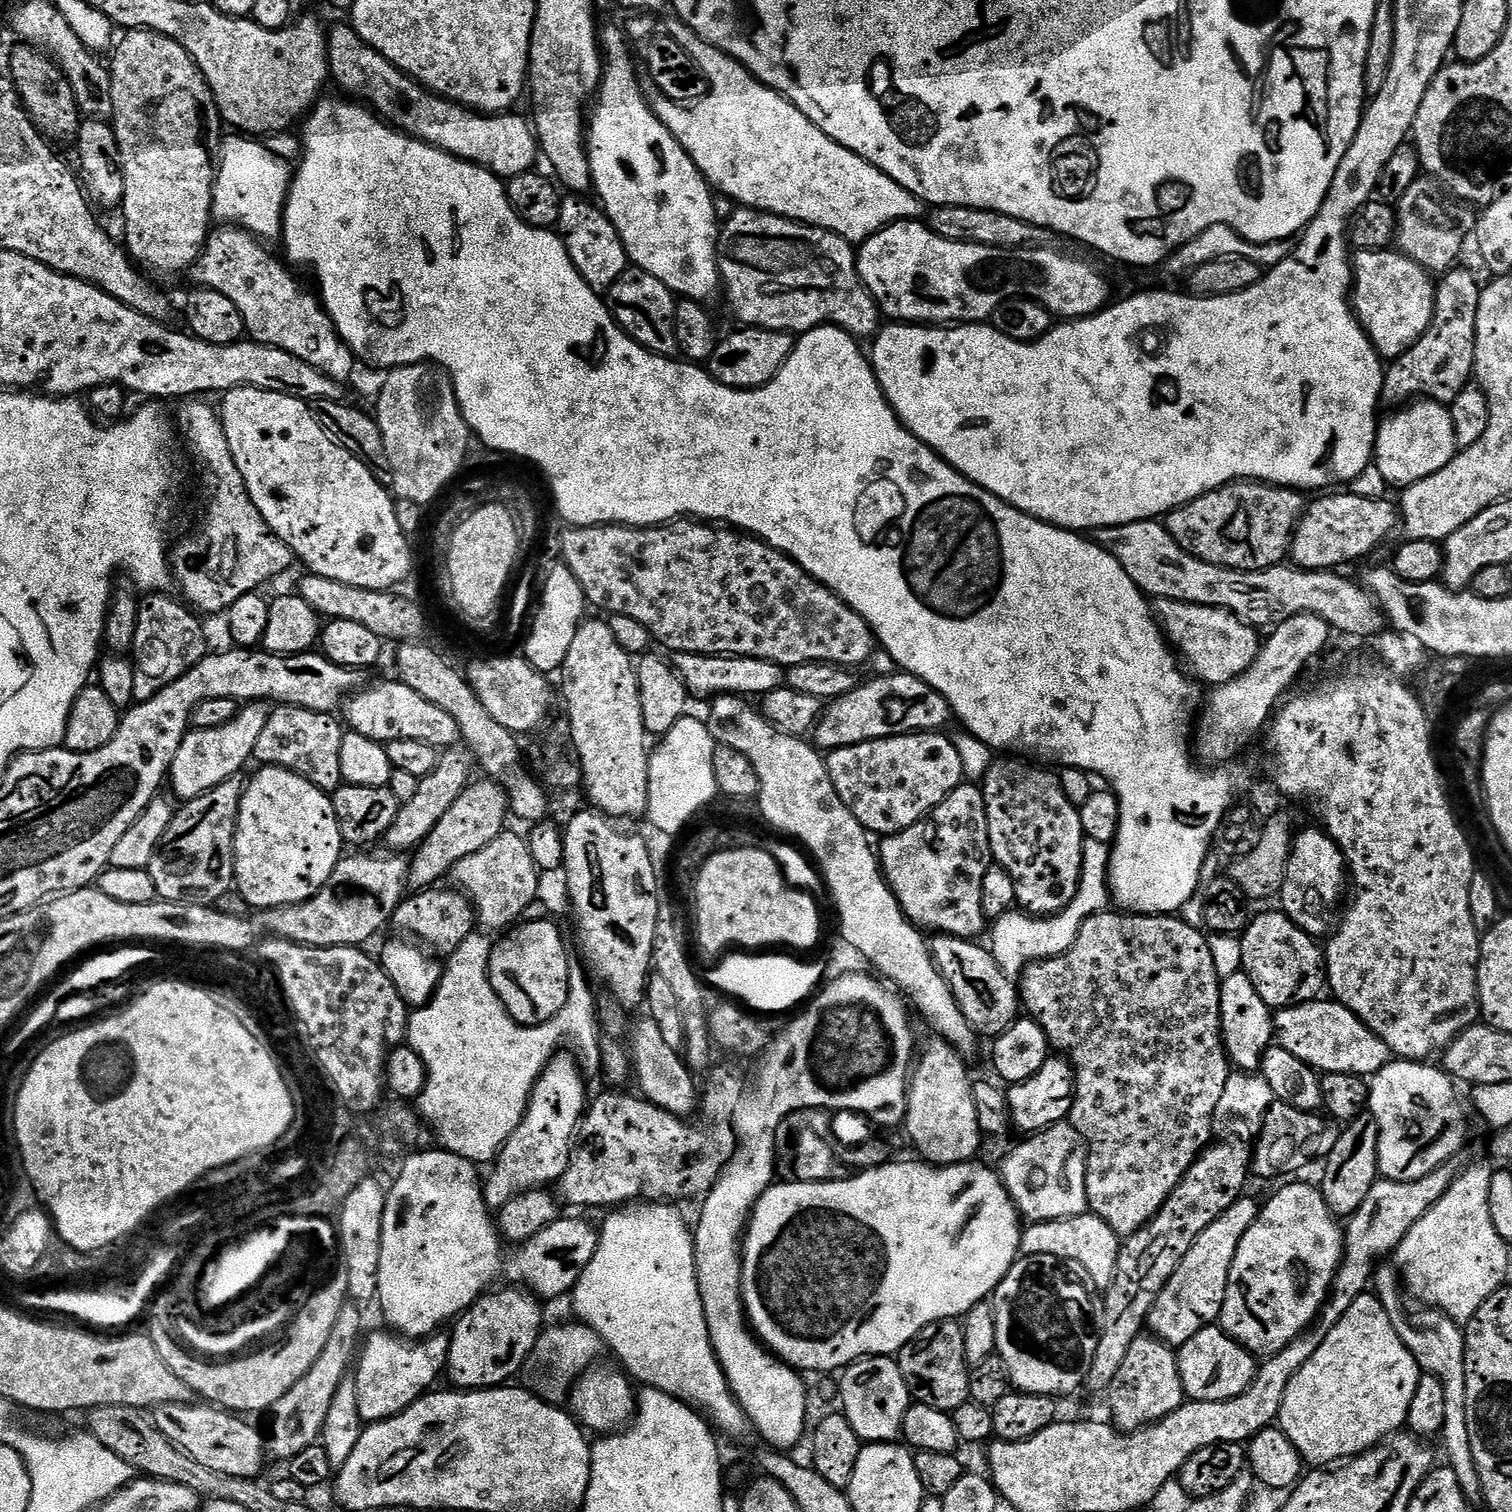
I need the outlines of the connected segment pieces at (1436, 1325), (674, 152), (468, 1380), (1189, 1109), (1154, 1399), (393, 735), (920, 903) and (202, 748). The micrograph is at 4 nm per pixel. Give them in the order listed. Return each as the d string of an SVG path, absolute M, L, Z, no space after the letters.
M1377 1267L1374 1273L1374 1294L1382 1302L1382 1306L1386 1306L1386 1314L1390 1314L1390 1322L1394 1322L1394 1330L1398 1330L1398 1338L1402 1338L1406 1350L1414 1354L1420 1369L1427 1375L1438 1378L1438 1382L1442 1382L1442 1388L1446 1390L1446 1422L1442 1433L1444 1452L1448 1455L1446 1464L1454 1470L1454 1474L1458 1474L1458 1486L1462 1486L1465 1494L1469 1498L1479 1497L1481 1491L1478 1466L1474 1462L1474 1450L1470 1450L1470 1426L1466 1426L1464 1328L1439 1308L1413 1302L1402 1283L1401 1273L1395 1267Z
M616 28L603 29L602 52L607 60L594 100L596 109L591 109L586 126L598 203L614 222L614 230L618 230L635 267L654 274L677 297L707 302L722 288L718 259L721 225L718 220L716 224L713 189L687 150L662 126L653 105L644 101L625 33Z
M508 1286L501 1292L489 1291L480 1297L467 1312L463 1313L451 1325L450 1350L448 1351L447 1379L452 1379L451 1387L456 1390L483 1390L499 1388L507 1385L511 1376L520 1372L524 1363L529 1363L530 1357L536 1351L536 1343L542 1329L545 1327L544 1312L540 1309L541 1301L531 1291L520 1286Z
M1120 910L1096 912L1078 930L1078 938L1070 950L1049 960L1035 960L1024 970L1018 980L1018 991L1027 1015L1042 1026L1049 1045L1056 1048L1070 1061L1076 1073L1076 1093L1072 1099L1072 1129L1084 1141L1090 1157L1091 1172L1086 1182L1088 1207L1091 1215L1102 1218L1121 1238L1133 1236L1139 1228L1150 1223L1158 1214L1160 1207L1171 1196L1185 1174L1191 1170L1198 1157L1209 1147L1208 1138L1214 1134L1214 1117L1218 1098L1226 1090L1230 1075L1228 1051L1224 1049L1224 1033L1220 1031L1220 985L1222 979L1215 972L1214 959L1211 958L1209 937L1200 933L1201 929L1188 924L1175 915L1137 916L1125 914Z
M1151 1334L1140 1335L1126 1353L1122 1370L1114 1374L1114 1382L1108 1388L1106 1399L1108 1408L1112 1411L1111 1423L1124 1434L1137 1432L1149 1424L1157 1424L1159 1420L1178 1410L1185 1403L1186 1397L1176 1352Z
M396 678L386 681L385 684L376 684L373 688L367 688L357 691L343 705L342 713L344 712L345 716L343 719L351 731L381 742L398 738L414 738L438 750L455 748L461 743L458 722L454 722L454 718L450 718L446 710L434 706L434 702L426 702L426 698L418 694L418 690L410 690L410 686L401 684Z
M975 783L961 784L929 816L914 822L914 826L906 830L883 837L879 843L878 859L884 879L892 888L901 910L917 928L928 934L957 936L963 940L976 940L983 932L985 935L986 917L982 910L982 878L986 878L986 870L992 860L992 851L986 822L984 793Z
M248 702L237 711L236 719L226 726L189 731L182 746L178 746L178 754L170 769L170 788L172 784L173 792L171 795L180 802L193 800L237 775L241 771L239 768L252 760L254 745L258 743L258 738L266 727L269 711L267 703Z

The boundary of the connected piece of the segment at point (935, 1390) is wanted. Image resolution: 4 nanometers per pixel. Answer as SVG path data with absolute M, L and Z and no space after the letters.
M959 1319L939 1320L923 1328L898 1354L902 1378L906 1378L913 1401L952 1413L969 1400L970 1366L966 1362L966 1345L962 1343L963 1329Z

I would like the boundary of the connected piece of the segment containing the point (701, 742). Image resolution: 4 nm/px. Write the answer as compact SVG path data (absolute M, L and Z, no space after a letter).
M689 714L678 722L659 741L660 744L651 749L648 758L648 811L649 820L660 832L680 832L712 799L717 799L716 783L714 782L714 750L718 747L716 740L710 734L707 723L703 719L695 720L695 715Z

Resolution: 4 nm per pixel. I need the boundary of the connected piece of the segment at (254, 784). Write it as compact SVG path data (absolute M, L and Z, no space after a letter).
M260 766L255 770L257 772L253 774L252 781L249 779L245 783L238 810L234 838L234 888L240 892L252 910L301 904L314 898L314 894L318 894L318 890L326 886L330 874L334 874L334 866L338 866L346 848L338 830L338 818L334 814L331 795L285 768Z

